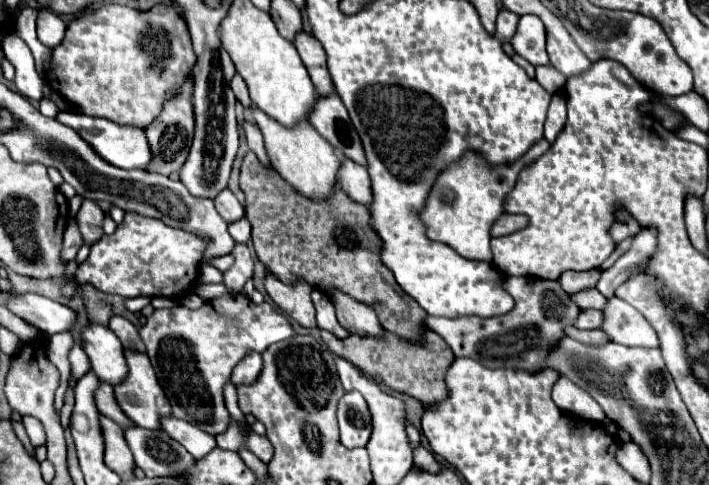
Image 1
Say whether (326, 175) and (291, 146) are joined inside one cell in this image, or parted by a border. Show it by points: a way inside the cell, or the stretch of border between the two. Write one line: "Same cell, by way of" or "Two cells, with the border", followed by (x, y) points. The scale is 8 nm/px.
Same cell, by way of (309, 159)

